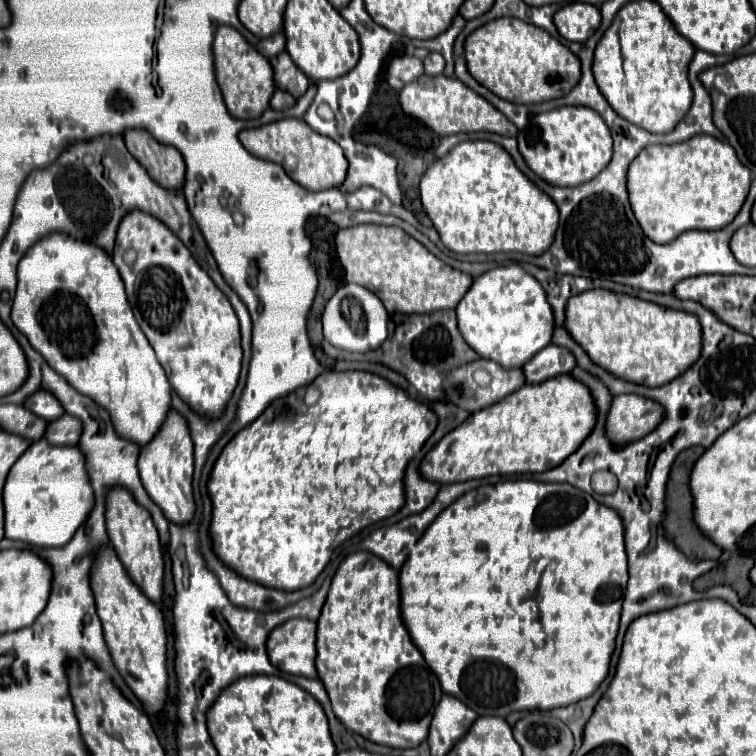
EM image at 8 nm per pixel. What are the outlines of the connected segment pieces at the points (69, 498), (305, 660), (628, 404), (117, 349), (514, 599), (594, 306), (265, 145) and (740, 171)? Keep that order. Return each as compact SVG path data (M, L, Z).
M45 438L37 440L13 464L5 482L5 538L39 548L65 546L73 538L73 532L85 524L93 504L93 488L83 452L77 446L55 446Z
M291 618L277 626L267 640L267 654L273 666L283 672L317 678L317 624L305 618Z
M637 394L615 396L609 418L607 436L609 440L639 440L661 424L665 410L655 400Z
M51 234L39 240L21 258L17 280L19 284L11 320L19 332L29 338L33 348L43 354L55 372L67 378L67 382L81 394L109 410L111 422L121 438L133 440L139 448L149 444L165 424L171 410L171 386L151 344L135 322L127 302L125 282L121 280L111 256L93 244L67 238L65 234Z
M533 480L501 482L495 486L481 486L457 498L445 508L437 520L425 530L421 540L409 552L403 564L401 578L401 614L405 626L421 650L427 666L437 674L445 694L457 696L463 704L473 708L479 716L509 716L515 710L553 710L559 706L575 704L589 698L605 680L615 650L619 632L619 618L623 596L627 588L627 552L625 552L625 526L613 508L597 502L591 494L581 492L569 484L547 484Z
M595 288L573 296L567 302L565 314L567 314L565 328L569 330L573 340L577 340L585 348L591 360L615 376L627 378L629 382L637 382L645 386L667 384L669 380L675 380L681 372L685 372L685 368L691 368L693 360L701 356L701 324L697 316L687 312L677 312L661 304L645 302L637 296Z
M287 118L287 120L259 126L259 128L249 128L239 134L239 140L253 156L281 164L285 172L307 190L315 190L315 192L329 190L345 182L349 162L345 154L341 152L341 146L329 136L321 136L315 130L311 130L305 120Z
M709 134L671 146L645 146L629 166L627 178L633 212L643 232L657 244L667 244L687 230L725 228L751 188L751 172L737 160L733 146Z

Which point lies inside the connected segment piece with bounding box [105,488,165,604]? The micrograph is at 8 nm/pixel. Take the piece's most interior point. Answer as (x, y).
(130, 528)

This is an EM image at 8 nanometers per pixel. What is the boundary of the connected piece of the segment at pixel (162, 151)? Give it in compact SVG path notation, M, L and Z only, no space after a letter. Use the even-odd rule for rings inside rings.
M129 130L123 136L127 150L161 188L179 190L185 184L185 162L171 146L161 146L145 130Z

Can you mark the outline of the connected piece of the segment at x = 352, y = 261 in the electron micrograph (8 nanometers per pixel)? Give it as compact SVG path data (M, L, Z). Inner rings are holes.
M363 224L343 228L335 236L335 246L345 270L345 280L375 292L389 314L429 314L455 308L461 302L461 296L469 290L469 284L473 284L473 276L453 270L433 256L421 242L395 226Z

